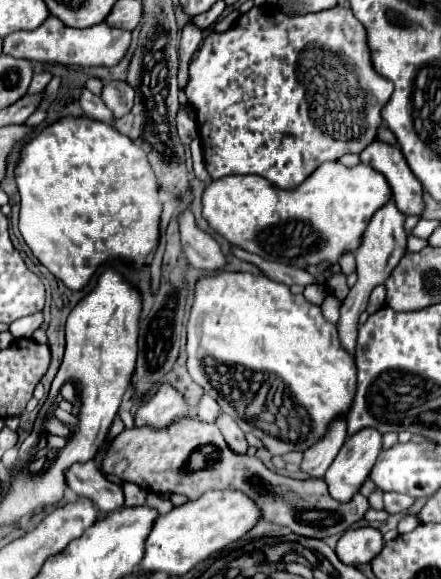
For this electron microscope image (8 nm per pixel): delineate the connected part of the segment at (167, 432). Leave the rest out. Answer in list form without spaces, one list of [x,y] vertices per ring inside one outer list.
[[[197,418],[175,420],[161,430],[123,430],[117,438],[99,448],[95,464],[101,472],[115,474],[117,478],[155,494],[177,492],[185,494],[189,500],[197,500],[207,490],[247,492],[247,496],[261,508],[263,520],[287,526],[295,534],[321,540],[333,534],[343,534],[353,522],[359,522],[369,508],[367,498],[361,494],[355,494],[349,502],[333,500],[323,480],[293,480],[271,472],[257,456],[241,456],[233,452],[215,424]]]

